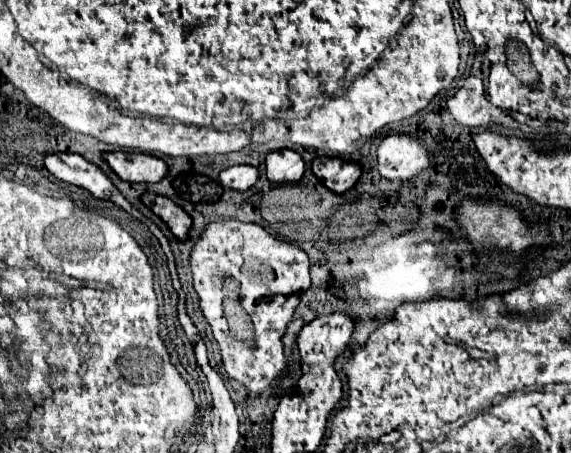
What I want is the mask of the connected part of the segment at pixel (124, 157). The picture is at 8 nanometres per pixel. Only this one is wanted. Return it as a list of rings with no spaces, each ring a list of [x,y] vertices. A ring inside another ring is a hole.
[[[116,151],[116,153],[102,153],[102,159],[120,179],[130,183],[158,183],[168,171],[162,159],[144,153]]]

